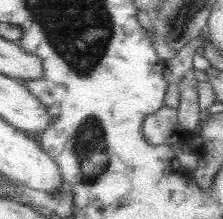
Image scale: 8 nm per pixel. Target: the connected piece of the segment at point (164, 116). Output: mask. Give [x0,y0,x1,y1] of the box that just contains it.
[141,106,180,144]

